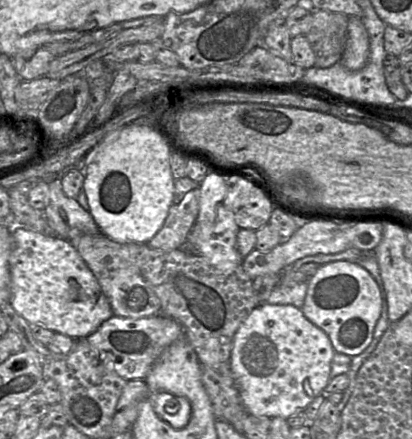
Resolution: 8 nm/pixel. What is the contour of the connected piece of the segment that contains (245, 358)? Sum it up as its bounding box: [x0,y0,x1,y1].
[229,303,335,418]

